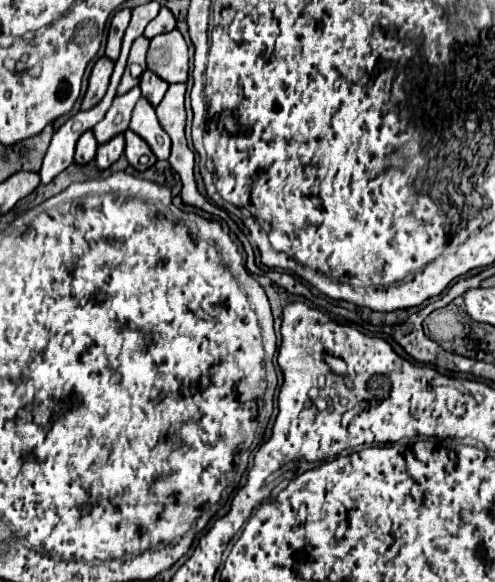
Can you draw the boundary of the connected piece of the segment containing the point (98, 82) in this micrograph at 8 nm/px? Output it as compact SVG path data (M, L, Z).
M100 57L92 69L92 75L88 79L88 91L82 99L82 109L90 109L94 107L106 93L108 89L108 81L110 81L110 75L112 75L112 69L114 69L114 61L108 59L108 57Z

